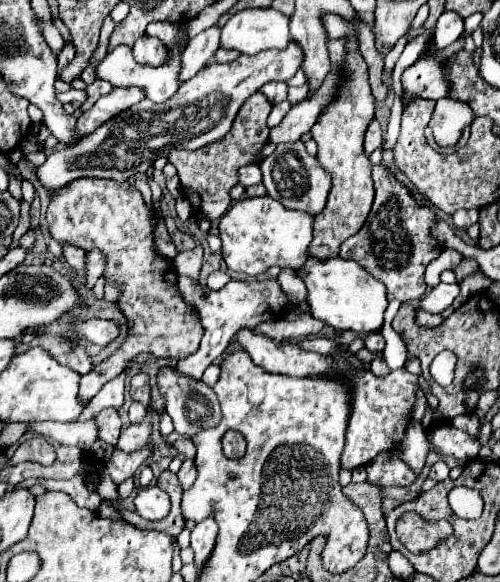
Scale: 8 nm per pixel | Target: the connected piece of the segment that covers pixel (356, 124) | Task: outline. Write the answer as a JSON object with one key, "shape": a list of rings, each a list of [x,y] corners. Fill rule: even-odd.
{"shape":[[[356,35],[346,39],[346,57],[340,67],[344,81],[338,83],[336,97],[330,105],[320,113],[318,123],[314,123],[312,131],[314,141],[318,143],[318,159],[322,167],[332,175],[332,187],[328,195],[326,207],[314,217],[314,241],[310,243],[310,257],[318,261],[326,261],[338,257],[340,245],[358,233],[370,213],[374,201],[374,187],[370,177],[370,161],[364,153],[364,133],[368,123],[374,119],[374,97],[368,83],[368,65],[358,49]]]}

